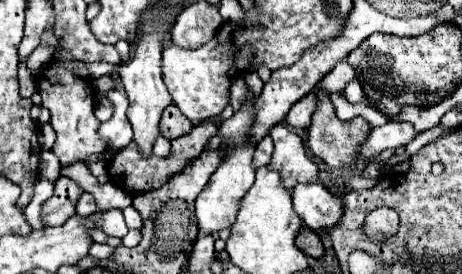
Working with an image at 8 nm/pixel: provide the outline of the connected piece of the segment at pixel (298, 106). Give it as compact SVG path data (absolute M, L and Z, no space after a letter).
M308 93L298 103L294 103L294 115L286 115L286 123L296 129L308 129L314 105L316 105L316 97L314 93Z

